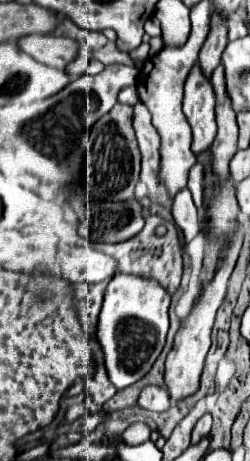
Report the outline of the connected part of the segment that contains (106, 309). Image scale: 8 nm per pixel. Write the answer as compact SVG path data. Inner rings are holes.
M118 273L109 282L103 293L95 339L103 349L105 369L115 389L133 385L153 367L165 345L169 329L169 303L171 297L161 289L161 285L157 287L154 279Z

